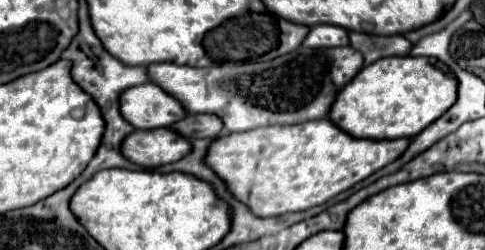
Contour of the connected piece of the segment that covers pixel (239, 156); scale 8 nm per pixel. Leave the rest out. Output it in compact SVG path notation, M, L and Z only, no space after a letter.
M329 119L299 123L299 125L271 125L259 127L253 131L223 135L219 141L209 145L207 163L209 167L227 181L231 193L243 201L257 217L275 217L293 211L305 211L317 205L323 205L331 197L351 189L359 181L367 179L375 171L393 163L409 147L411 139L361 139L353 137Z

